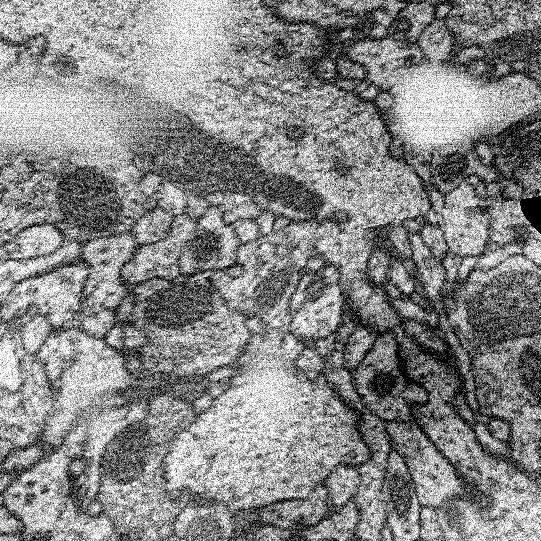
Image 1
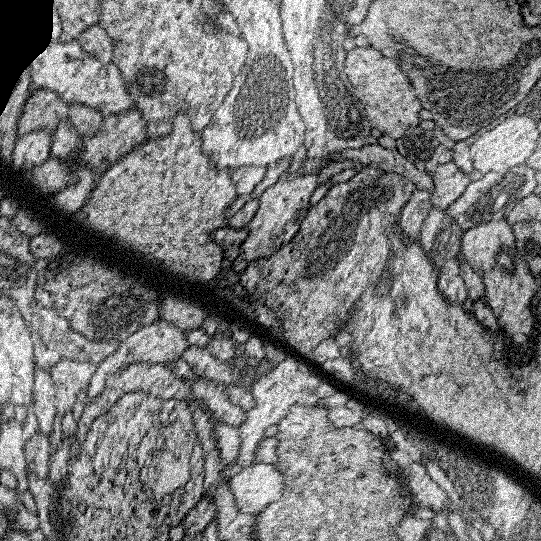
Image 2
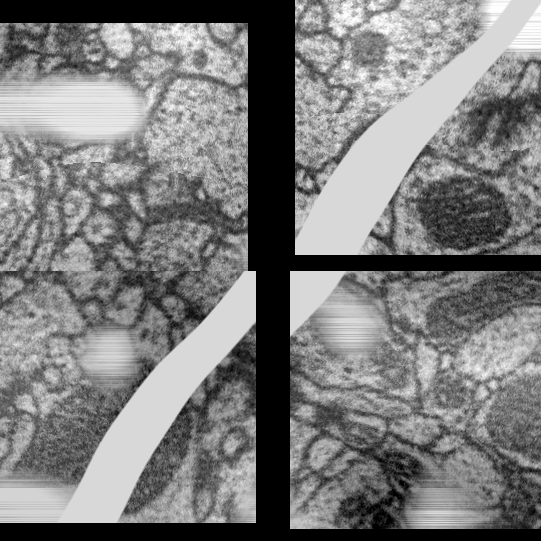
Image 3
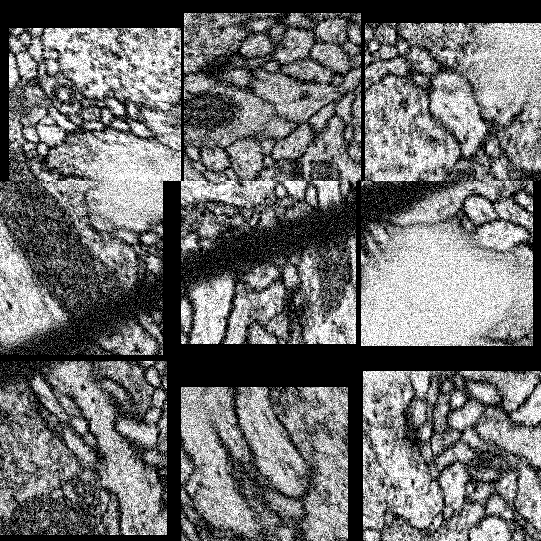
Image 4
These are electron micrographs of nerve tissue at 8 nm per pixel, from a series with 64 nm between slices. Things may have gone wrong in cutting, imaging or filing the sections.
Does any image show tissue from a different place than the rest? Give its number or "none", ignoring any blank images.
4

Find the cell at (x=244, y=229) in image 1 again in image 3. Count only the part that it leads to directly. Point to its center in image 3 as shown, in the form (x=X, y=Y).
(x=126, y=310)

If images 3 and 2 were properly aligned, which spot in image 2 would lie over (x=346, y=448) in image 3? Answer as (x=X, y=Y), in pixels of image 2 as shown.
(x=451, y=263)

